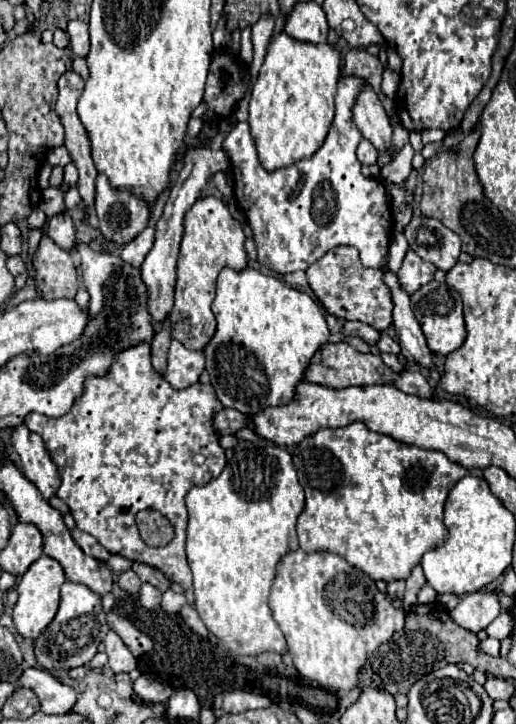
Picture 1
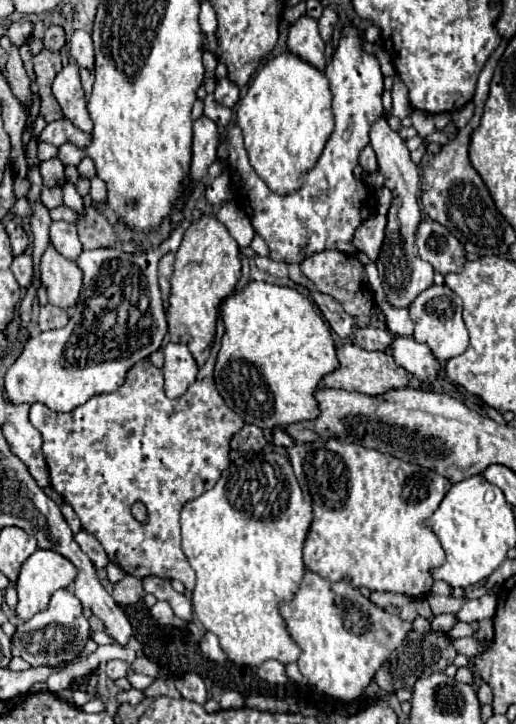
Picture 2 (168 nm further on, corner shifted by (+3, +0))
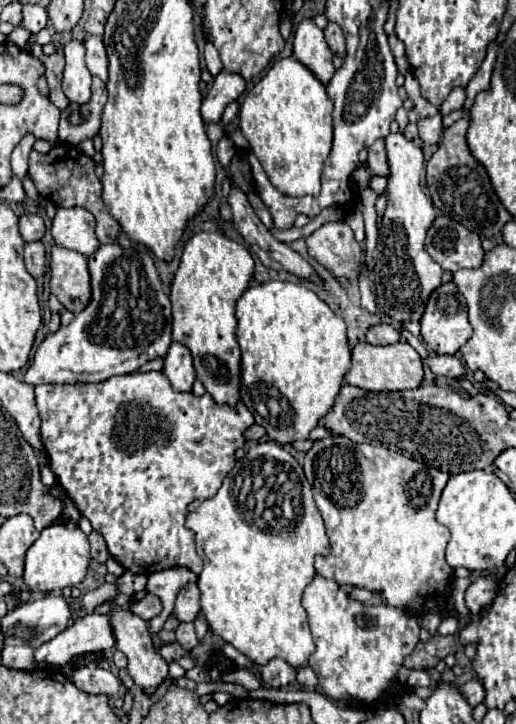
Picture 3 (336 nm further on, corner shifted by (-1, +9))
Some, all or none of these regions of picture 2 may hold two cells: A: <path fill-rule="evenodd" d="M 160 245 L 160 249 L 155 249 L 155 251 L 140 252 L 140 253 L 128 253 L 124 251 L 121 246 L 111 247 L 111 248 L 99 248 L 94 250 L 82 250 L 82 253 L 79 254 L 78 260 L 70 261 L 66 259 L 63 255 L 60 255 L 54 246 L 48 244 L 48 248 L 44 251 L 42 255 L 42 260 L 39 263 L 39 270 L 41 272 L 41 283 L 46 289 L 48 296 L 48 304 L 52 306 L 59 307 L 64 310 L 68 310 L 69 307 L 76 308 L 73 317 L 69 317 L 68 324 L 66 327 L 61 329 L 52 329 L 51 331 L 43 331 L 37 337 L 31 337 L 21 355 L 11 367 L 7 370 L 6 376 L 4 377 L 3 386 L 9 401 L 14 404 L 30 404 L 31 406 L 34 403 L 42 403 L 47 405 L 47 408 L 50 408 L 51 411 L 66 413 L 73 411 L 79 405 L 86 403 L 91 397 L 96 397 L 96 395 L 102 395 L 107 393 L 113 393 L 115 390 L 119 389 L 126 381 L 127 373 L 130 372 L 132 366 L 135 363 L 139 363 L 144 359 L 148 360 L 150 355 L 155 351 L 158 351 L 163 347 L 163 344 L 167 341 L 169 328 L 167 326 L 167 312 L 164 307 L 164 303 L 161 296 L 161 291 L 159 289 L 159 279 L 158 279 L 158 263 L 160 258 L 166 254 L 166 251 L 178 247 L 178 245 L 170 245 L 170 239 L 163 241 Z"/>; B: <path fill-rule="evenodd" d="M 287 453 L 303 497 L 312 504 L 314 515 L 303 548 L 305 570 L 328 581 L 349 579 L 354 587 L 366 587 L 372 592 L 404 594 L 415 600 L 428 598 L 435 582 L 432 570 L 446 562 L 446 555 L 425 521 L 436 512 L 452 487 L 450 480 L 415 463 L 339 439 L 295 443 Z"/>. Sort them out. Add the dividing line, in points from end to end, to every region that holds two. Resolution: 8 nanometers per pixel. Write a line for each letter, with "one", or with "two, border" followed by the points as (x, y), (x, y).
A: two, border (75, 261), (82, 273), (82, 285), (75, 306)
B: one

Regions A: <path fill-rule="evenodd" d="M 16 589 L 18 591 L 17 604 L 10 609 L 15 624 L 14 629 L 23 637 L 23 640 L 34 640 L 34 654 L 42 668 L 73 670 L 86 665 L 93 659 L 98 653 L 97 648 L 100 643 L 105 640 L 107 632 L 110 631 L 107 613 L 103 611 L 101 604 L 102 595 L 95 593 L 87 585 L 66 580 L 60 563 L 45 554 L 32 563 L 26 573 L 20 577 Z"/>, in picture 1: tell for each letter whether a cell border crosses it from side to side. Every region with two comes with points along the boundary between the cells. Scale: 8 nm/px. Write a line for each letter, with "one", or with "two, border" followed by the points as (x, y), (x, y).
A: two, border (65, 579), (59, 587), (59, 603), (56, 613), (34, 640)

